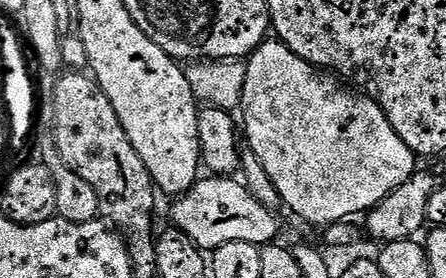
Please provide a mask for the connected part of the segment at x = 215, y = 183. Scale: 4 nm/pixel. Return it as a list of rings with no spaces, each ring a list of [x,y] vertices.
[[[200,178],[194,187],[178,196],[174,203],[174,226],[184,231],[204,252],[214,252],[216,247],[233,241],[271,245],[278,240],[275,238],[279,235],[279,215],[263,205],[238,178]]]

